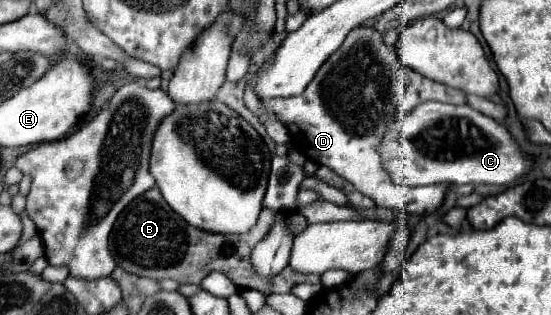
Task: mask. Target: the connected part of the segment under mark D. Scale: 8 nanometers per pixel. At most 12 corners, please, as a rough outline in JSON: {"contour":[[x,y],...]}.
{"contour":[[357,27],[301,95],[261,101],[291,145],[379,207],[423,215],[447,185],[401,187],[391,119],[465,95]]}

